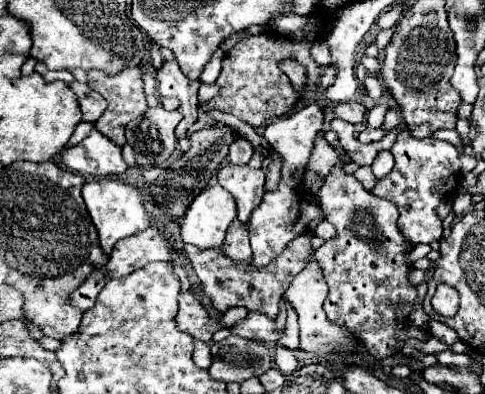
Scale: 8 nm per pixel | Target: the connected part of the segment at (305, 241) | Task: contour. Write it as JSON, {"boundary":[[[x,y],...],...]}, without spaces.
{"boundary":[[[306,232],[302,235],[309,236],[299,236],[294,241],[290,241],[286,249],[272,263],[268,263],[262,269],[252,269],[252,271],[250,271],[250,261],[234,261],[224,255],[222,247],[198,249],[194,245],[184,245],[184,251],[194,267],[196,277],[202,283],[204,293],[210,297],[216,311],[226,313],[230,307],[246,307],[248,311],[260,311],[266,317],[276,319],[280,313],[280,307],[278,307],[280,297],[284,295],[286,287],[290,285],[294,276],[306,267],[308,256],[313,251],[311,233]]]}

